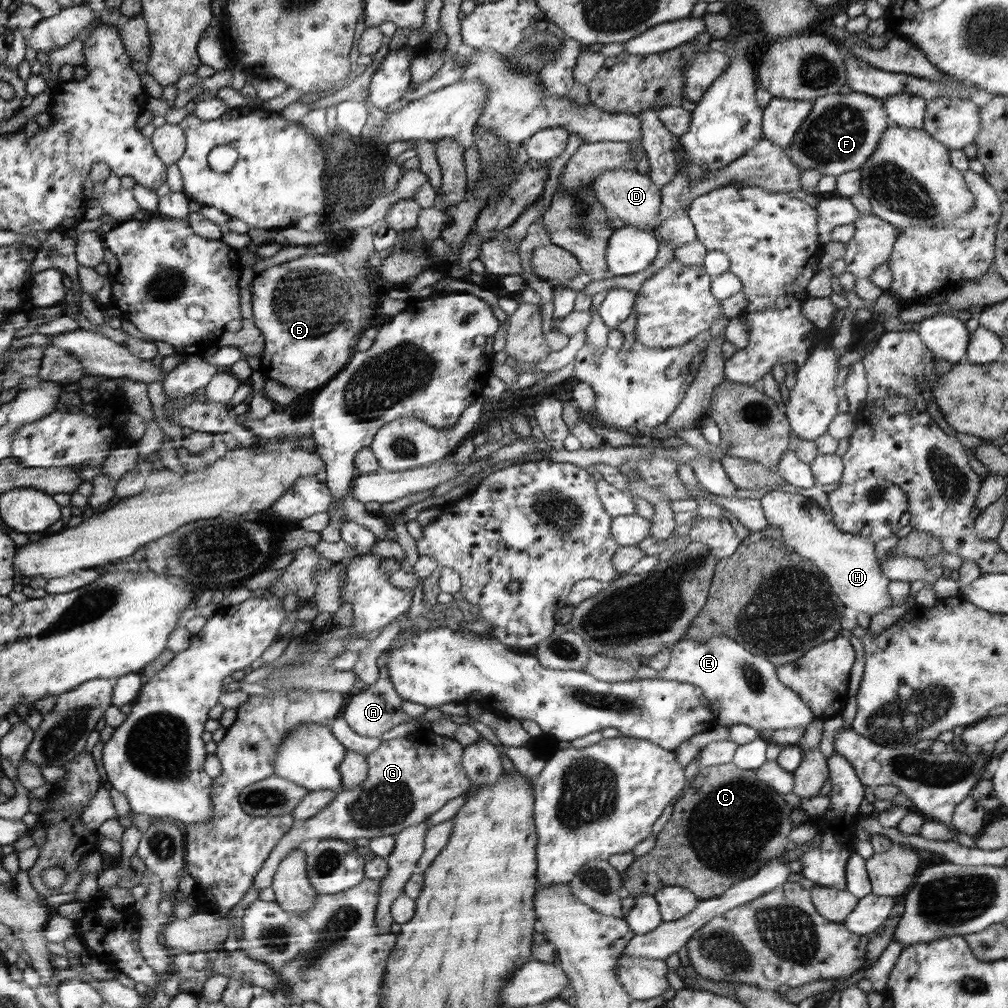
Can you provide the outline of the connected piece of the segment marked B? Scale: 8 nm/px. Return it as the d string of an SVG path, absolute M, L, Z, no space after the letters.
M306 254L256 273L251 289L254 313L251 321L264 337L259 376L271 378L299 392L318 390L349 363L348 350L361 338L360 322L363 322L363 318L357 282L352 276L346 276L344 267L337 256Z

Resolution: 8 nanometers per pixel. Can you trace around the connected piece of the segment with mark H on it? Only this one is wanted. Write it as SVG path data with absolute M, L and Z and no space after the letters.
M776 489L768 491L759 501L769 525L781 530L784 544L802 558L814 562L832 584L836 596L848 608L872 617L884 608L893 606L893 596L888 591L891 580L876 558L876 548L872 541L839 529L829 520L823 508L810 497Z

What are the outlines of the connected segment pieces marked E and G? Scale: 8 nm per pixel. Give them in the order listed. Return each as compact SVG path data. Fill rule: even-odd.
M714 635L708 642L683 639L672 649L670 664L665 670L657 672L648 666L641 666L636 669L636 679L676 680L698 686L710 702L712 712L720 712L720 726L730 727L740 723L759 732L800 727L806 729L817 719L799 693L779 679L776 665L728 637Z
M427 726L403 738L381 741L380 746L367 756L369 769L366 781L357 788L341 790L324 810L297 822L255 876L255 888L260 891L271 886L281 860L304 840L318 838L354 842L358 838L397 835L405 828L426 821L448 800L473 787L463 767L464 747L456 739L436 734Z

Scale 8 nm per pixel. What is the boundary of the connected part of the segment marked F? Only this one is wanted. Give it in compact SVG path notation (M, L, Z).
M850 92L820 96L795 140L786 150L787 156L803 170L818 170L823 176L841 176L867 164L880 147L888 128L888 117L882 102L874 96Z

